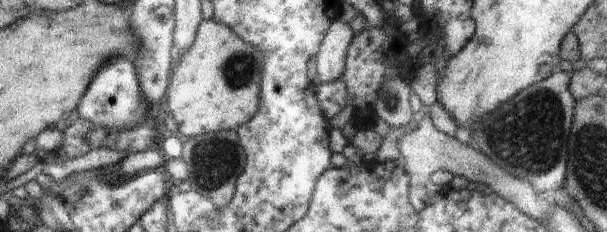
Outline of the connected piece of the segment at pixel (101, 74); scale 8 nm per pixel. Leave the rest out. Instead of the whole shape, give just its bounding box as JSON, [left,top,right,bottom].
[77,56,146,130]

